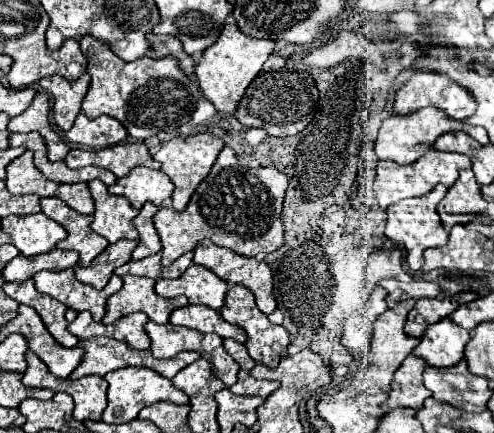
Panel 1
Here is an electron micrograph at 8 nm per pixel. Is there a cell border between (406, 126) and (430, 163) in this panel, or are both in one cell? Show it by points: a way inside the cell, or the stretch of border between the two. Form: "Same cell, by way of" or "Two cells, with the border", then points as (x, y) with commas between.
Two cells, with the border (380, 161), (393, 160), (393, 162), (396, 162), (397, 164), (412, 164), (413, 162), (416, 162), (421, 156), (424, 156), (425, 152), (433, 145)

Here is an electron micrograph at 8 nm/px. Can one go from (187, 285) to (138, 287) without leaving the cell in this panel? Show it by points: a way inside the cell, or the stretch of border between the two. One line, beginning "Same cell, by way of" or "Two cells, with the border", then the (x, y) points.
Two cells, with the border (156, 281), (155, 292), (157, 292), (159, 296), (162, 296), (163, 298), (178, 298), (179, 296), (183, 295), (189, 299), (189, 304)

